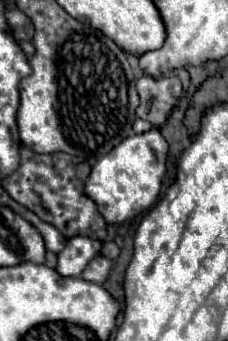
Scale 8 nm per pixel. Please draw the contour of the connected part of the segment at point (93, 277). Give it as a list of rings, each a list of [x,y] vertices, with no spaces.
[[[95,256],[89,264],[87,264],[87,268],[83,270],[83,278],[85,280],[89,280],[89,282],[95,282],[95,284],[103,284],[105,280],[107,280],[107,276],[109,276],[109,270],[111,270],[111,260],[109,258],[105,258],[105,256]]]

